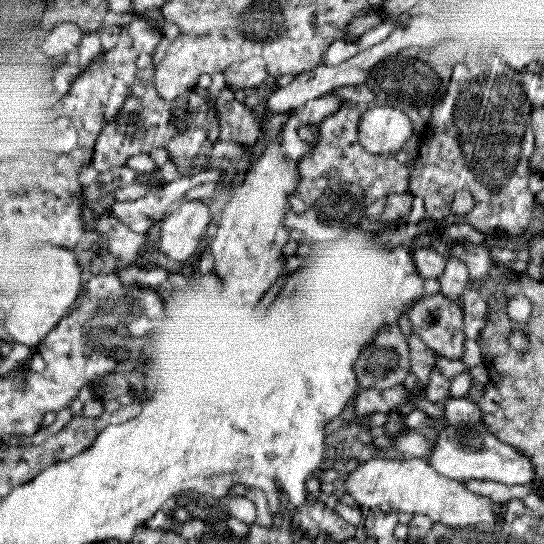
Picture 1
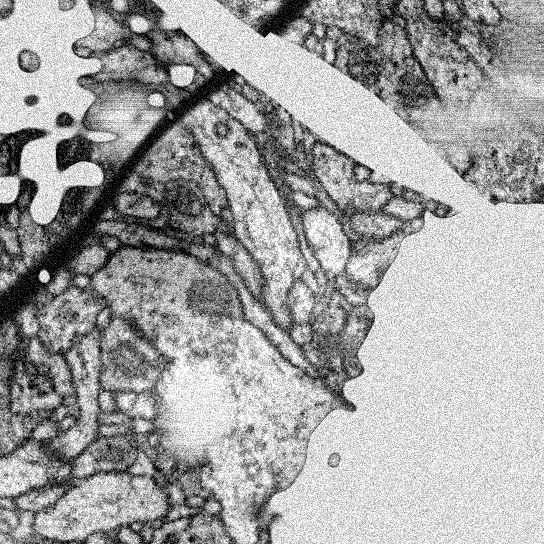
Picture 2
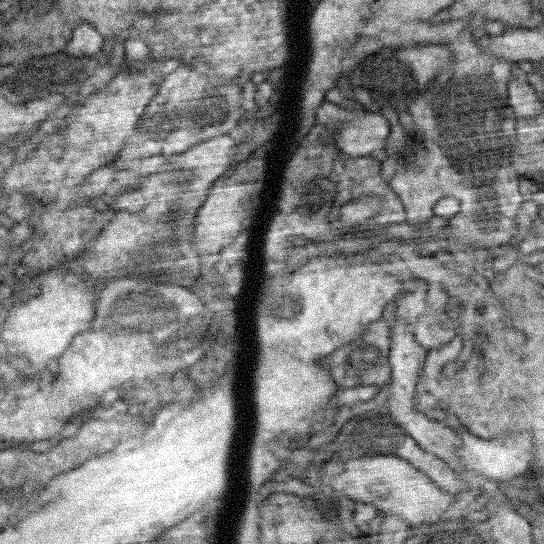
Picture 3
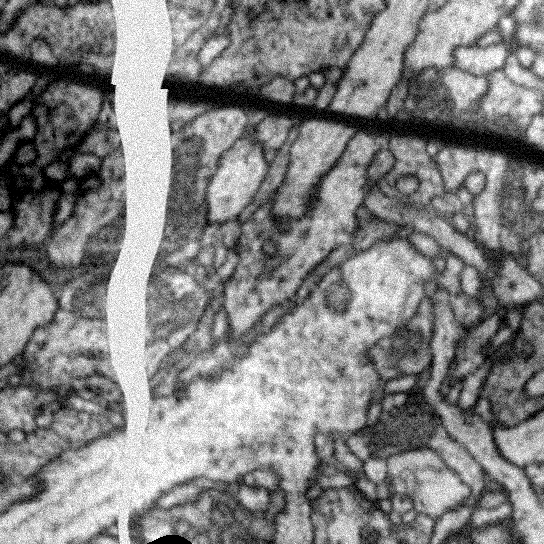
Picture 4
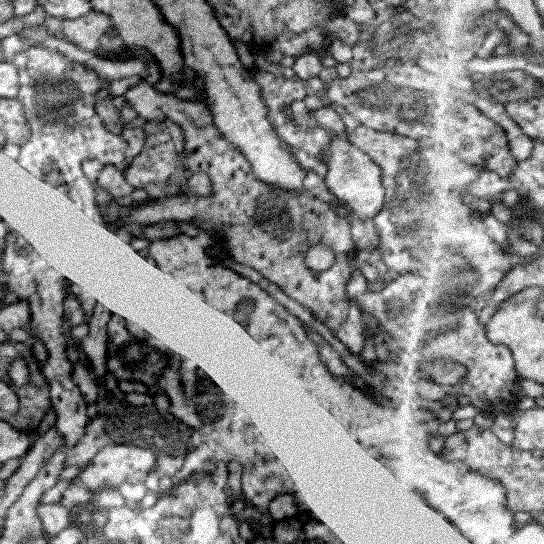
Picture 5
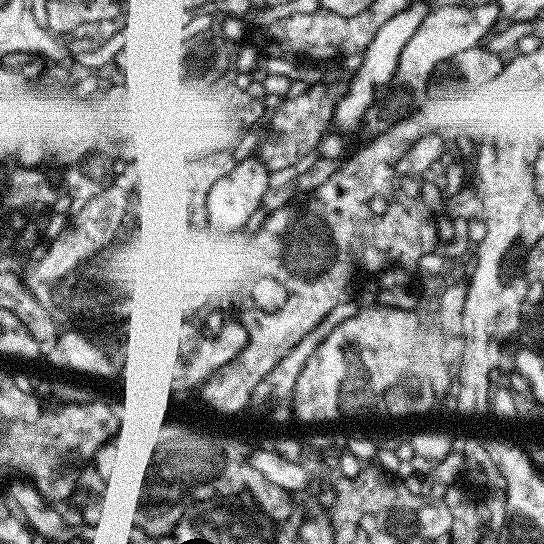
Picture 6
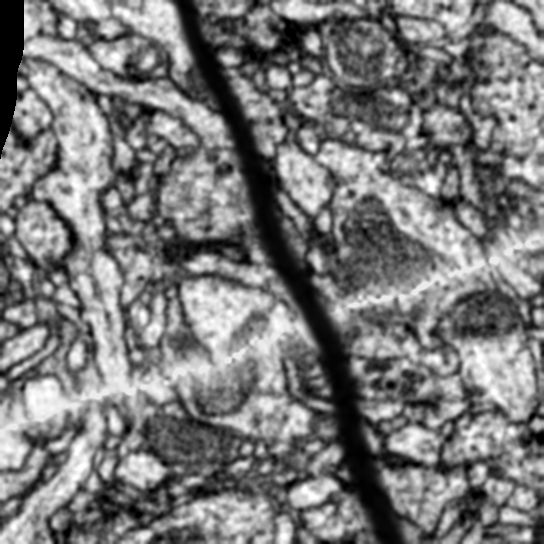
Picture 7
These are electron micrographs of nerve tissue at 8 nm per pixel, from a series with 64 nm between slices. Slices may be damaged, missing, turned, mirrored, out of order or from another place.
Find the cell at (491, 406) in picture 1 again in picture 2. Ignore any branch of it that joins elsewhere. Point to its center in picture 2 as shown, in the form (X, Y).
(25, 396)

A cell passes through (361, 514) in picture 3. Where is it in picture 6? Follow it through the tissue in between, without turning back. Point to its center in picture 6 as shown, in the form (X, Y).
(451, 470)

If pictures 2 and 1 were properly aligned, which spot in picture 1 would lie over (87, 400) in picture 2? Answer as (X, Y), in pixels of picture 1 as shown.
(422, 393)

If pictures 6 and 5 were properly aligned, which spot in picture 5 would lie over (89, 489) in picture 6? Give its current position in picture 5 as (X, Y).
(462, 516)

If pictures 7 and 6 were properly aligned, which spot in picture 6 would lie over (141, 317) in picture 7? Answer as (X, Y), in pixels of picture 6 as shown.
(447, 359)

